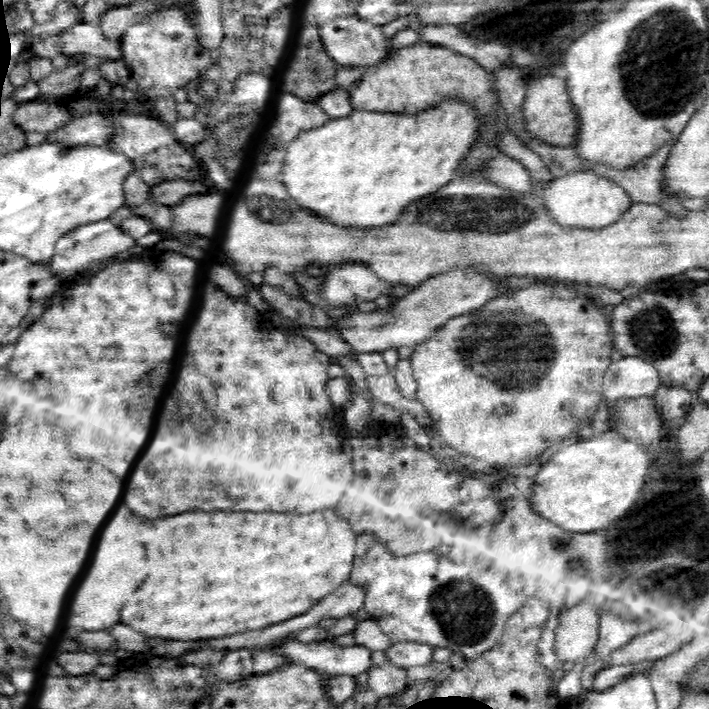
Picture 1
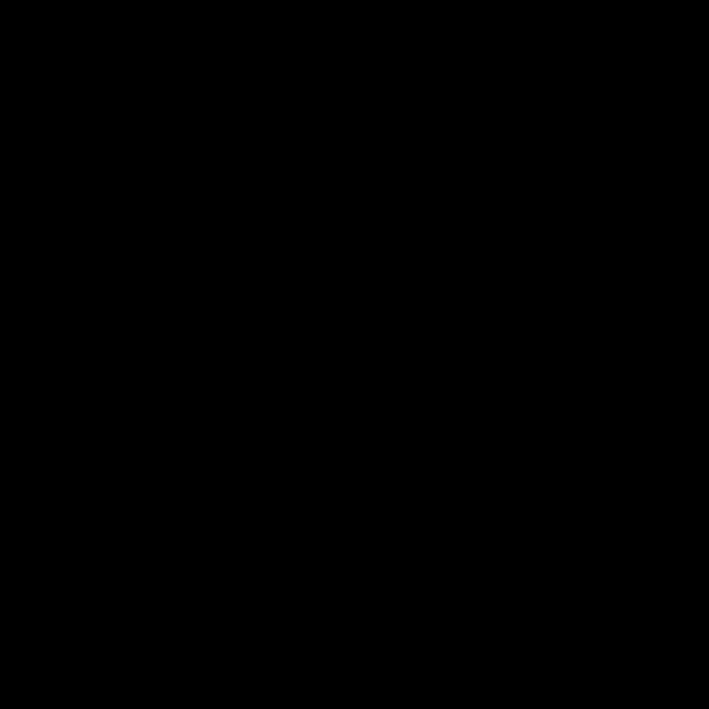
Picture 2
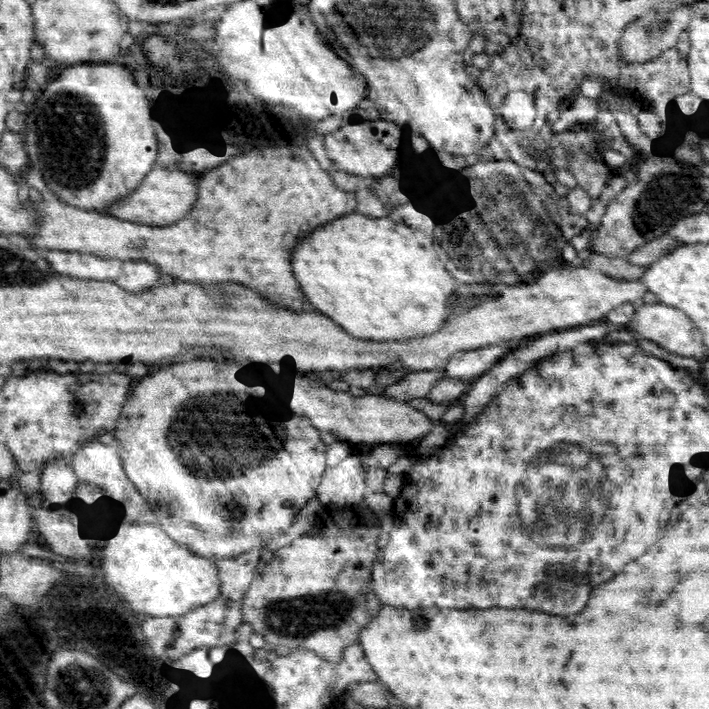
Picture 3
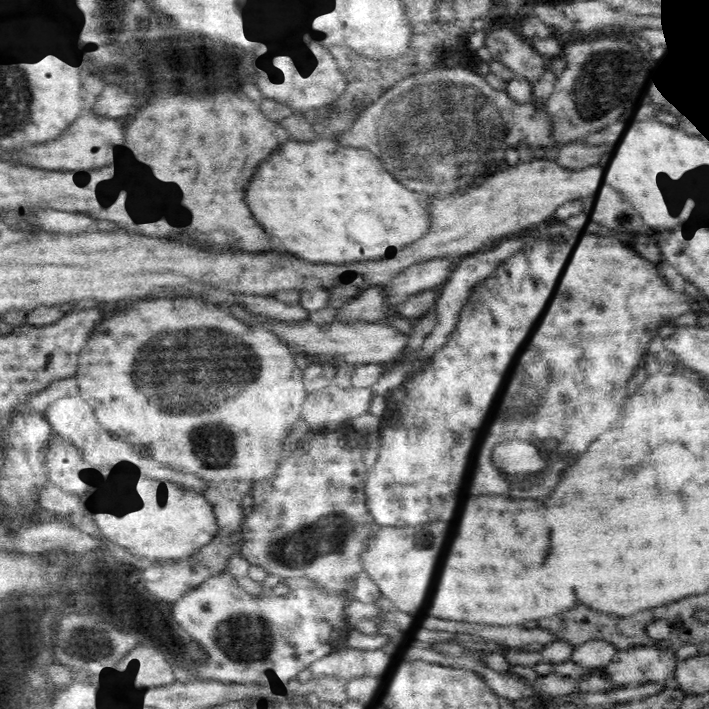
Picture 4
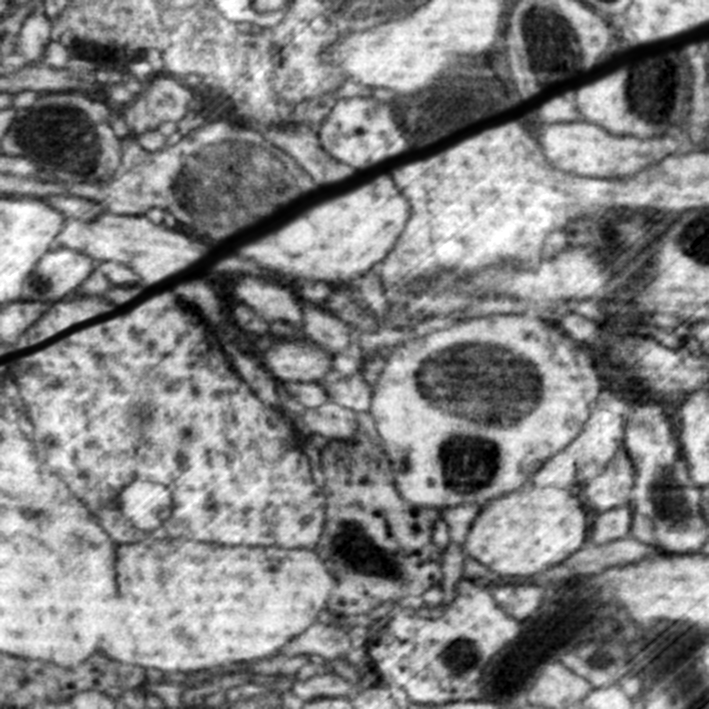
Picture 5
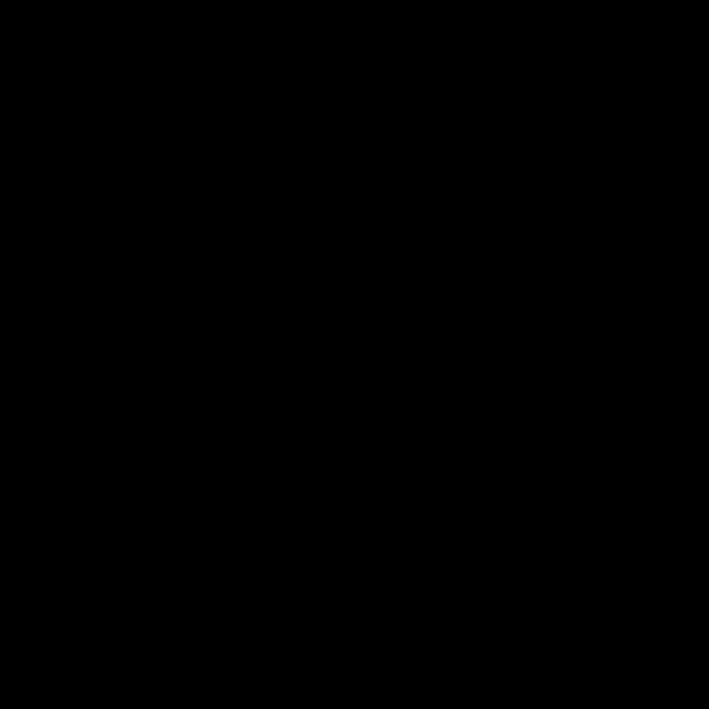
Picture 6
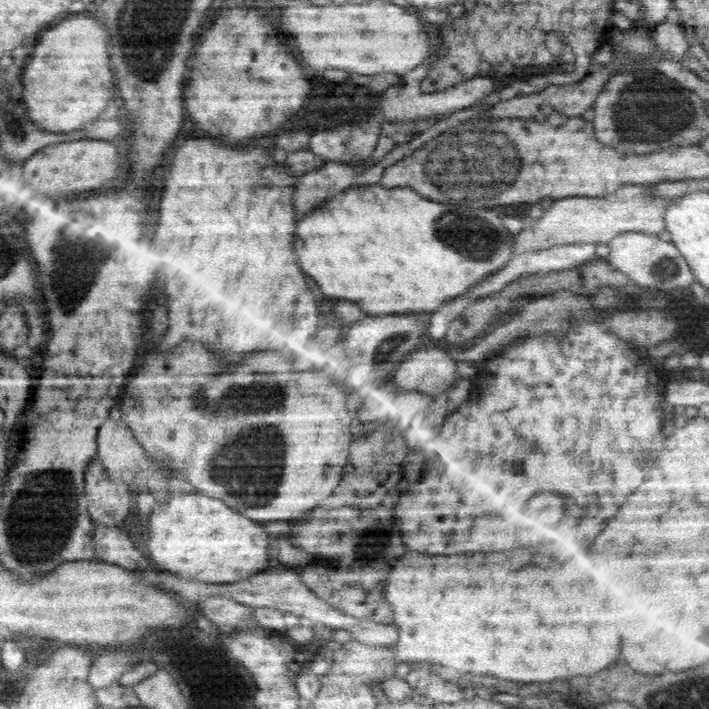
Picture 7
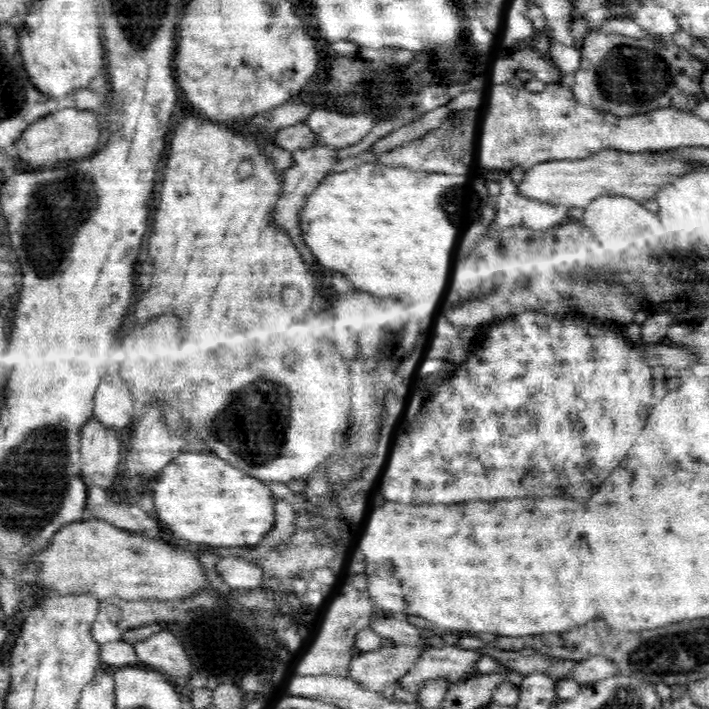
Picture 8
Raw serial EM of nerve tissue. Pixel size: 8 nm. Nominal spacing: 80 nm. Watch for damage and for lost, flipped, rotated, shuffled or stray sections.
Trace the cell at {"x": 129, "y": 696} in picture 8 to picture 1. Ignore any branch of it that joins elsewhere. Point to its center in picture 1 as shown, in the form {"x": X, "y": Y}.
{"x": 633, "y": 700}

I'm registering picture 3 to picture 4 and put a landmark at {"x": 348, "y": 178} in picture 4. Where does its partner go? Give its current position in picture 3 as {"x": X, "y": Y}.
{"x": 403, "y": 260}

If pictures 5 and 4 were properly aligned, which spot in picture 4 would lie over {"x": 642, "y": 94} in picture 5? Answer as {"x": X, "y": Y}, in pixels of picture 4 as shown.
{"x": 9, "y": 98}

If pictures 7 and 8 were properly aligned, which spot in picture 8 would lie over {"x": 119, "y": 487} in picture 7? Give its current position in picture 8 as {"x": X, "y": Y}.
{"x": 113, "y": 446}

